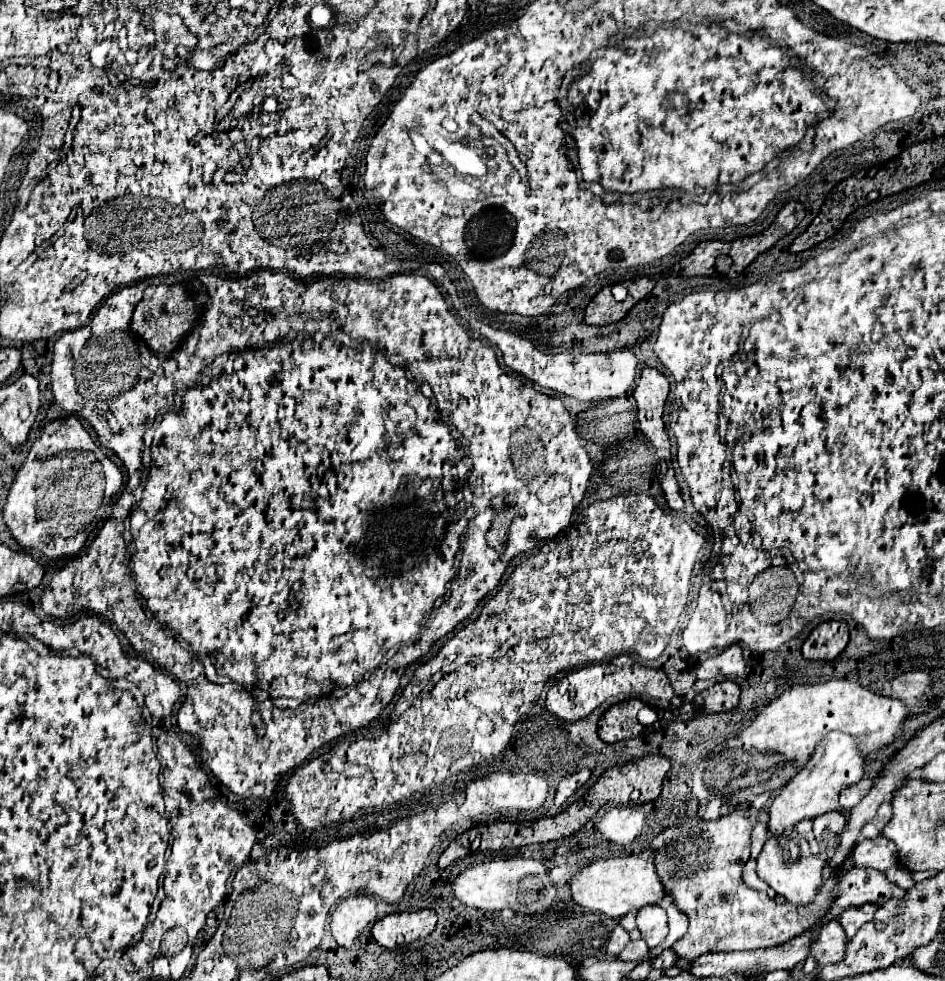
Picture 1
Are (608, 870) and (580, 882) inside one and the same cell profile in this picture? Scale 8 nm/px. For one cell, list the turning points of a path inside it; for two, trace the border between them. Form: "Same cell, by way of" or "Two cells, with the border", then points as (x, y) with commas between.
Same cell, by way of (594, 880)

